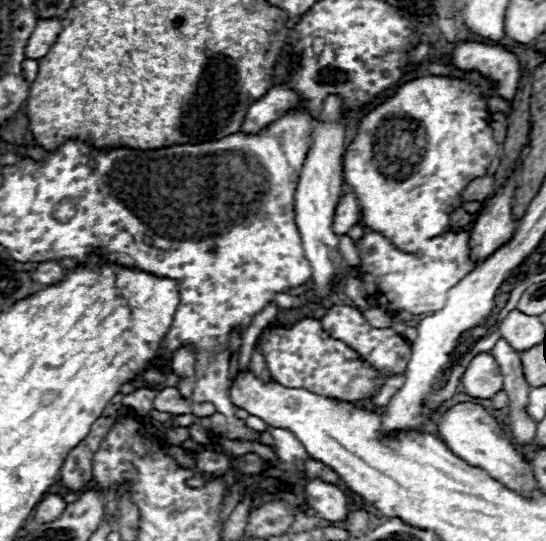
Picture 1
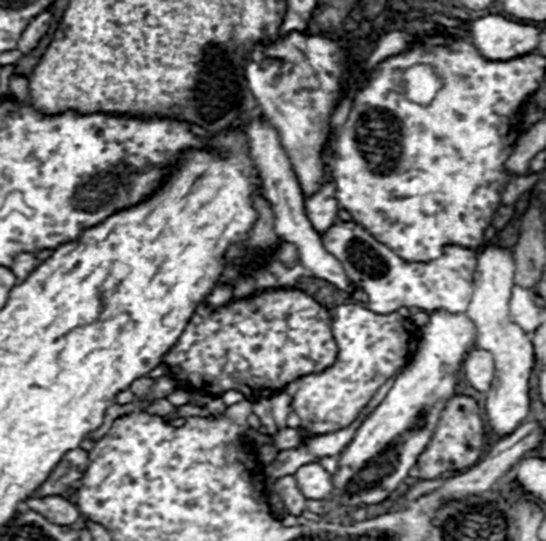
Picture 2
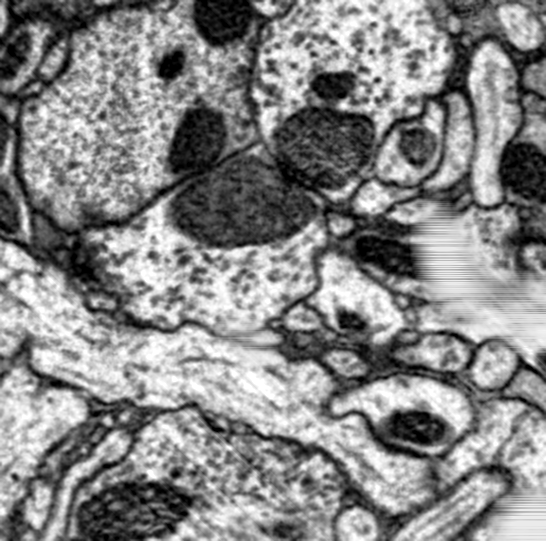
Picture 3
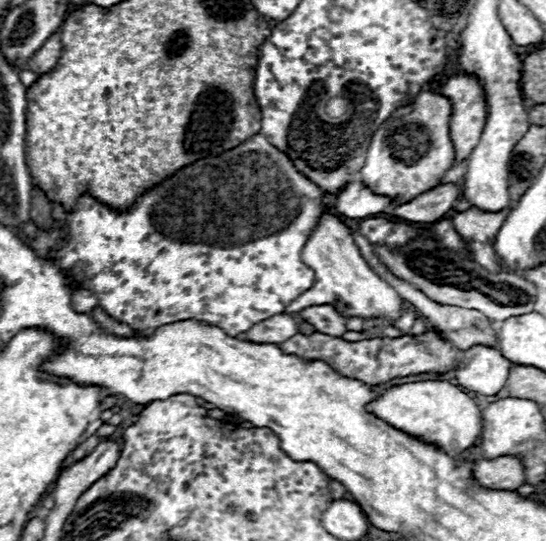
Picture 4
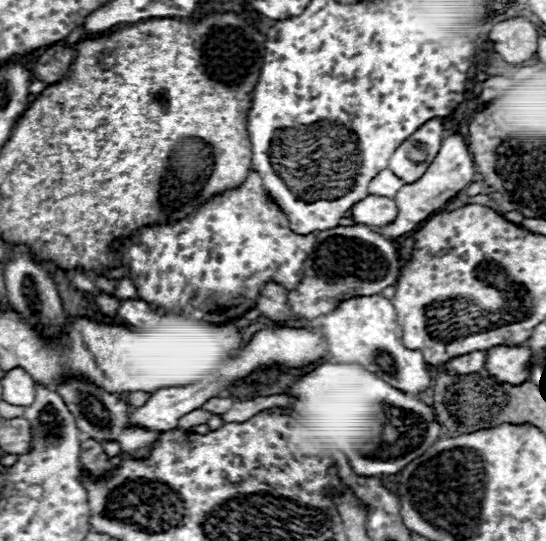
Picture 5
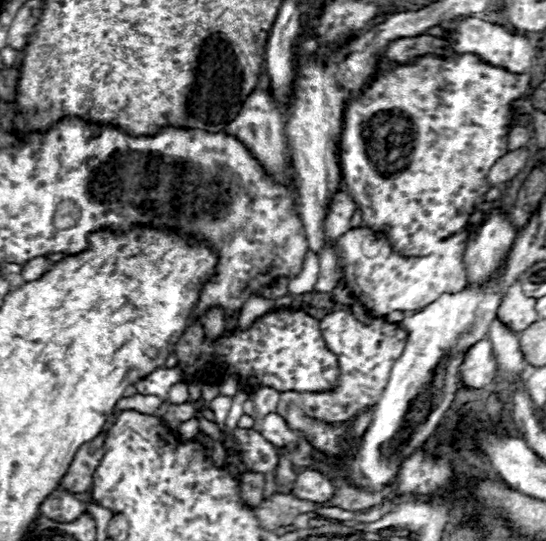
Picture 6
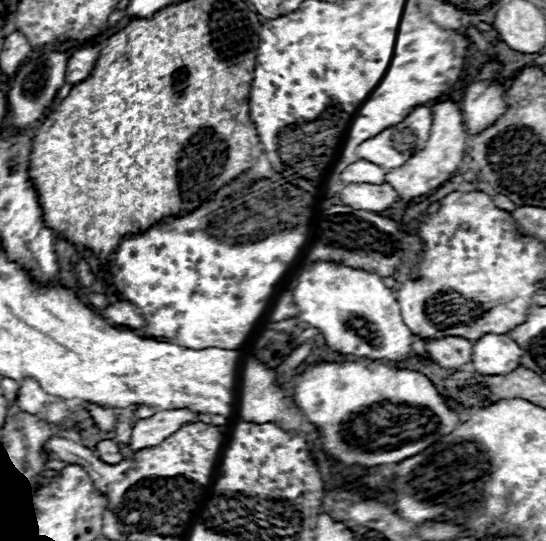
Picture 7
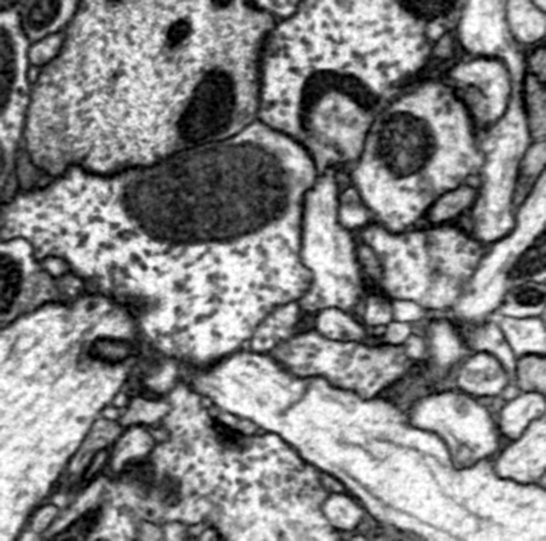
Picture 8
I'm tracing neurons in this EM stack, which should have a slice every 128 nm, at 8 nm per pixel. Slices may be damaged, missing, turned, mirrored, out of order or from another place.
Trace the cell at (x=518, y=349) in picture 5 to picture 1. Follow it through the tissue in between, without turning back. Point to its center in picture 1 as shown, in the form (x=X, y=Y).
(x=483, y=380)

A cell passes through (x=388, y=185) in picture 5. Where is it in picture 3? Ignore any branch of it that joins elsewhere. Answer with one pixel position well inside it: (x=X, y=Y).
(x=373, y=200)

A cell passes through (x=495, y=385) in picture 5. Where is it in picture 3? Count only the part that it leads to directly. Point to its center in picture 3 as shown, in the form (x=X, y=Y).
(x=529, y=385)

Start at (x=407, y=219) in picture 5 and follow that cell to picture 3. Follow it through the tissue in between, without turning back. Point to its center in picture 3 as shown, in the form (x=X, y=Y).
(x=459, y=143)

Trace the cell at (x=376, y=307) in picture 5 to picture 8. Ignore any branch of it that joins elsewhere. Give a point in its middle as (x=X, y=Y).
(x=338, y=280)

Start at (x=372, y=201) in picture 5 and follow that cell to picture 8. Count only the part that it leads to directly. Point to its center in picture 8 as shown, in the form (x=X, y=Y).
(x=446, y=208)

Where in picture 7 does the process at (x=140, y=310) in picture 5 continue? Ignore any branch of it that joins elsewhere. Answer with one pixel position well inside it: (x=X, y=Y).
(x=121, y=313)

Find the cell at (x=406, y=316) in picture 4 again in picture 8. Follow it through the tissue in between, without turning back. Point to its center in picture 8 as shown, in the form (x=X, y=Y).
(x=397, y=333)

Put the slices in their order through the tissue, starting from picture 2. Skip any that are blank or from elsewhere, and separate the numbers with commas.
2, 6, 1, 8, 4, 3, 7, 5

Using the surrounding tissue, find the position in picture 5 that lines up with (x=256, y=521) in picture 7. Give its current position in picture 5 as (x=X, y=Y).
(x=280, y=531)

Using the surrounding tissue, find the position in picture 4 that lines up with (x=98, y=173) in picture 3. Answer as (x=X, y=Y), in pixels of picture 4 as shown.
(x=104, y=177)

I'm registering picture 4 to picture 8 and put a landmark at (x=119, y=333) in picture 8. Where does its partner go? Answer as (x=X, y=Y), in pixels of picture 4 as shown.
(x=113, y=335)

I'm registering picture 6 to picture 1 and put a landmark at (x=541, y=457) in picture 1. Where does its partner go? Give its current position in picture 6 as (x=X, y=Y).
(x=540, y=450)

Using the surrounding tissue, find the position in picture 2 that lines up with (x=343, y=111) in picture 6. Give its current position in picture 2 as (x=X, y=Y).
(x=350, y=118)

